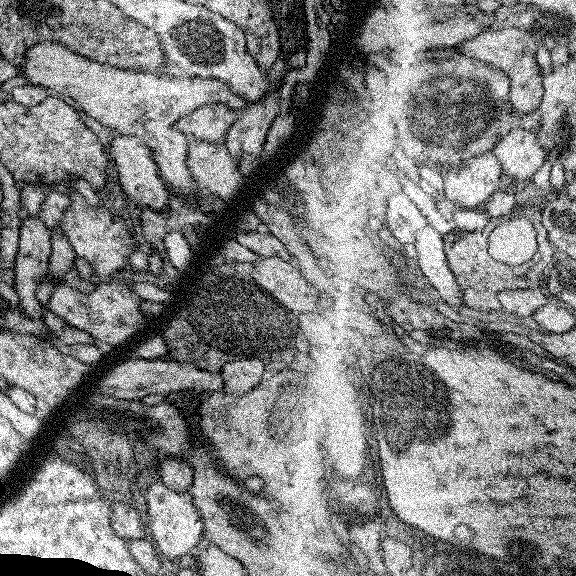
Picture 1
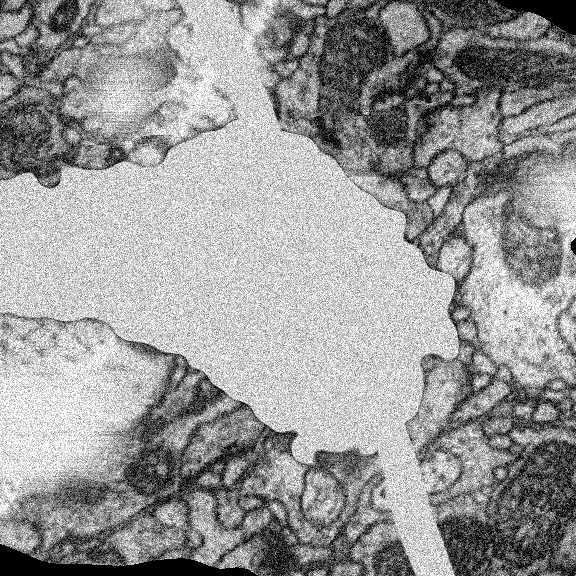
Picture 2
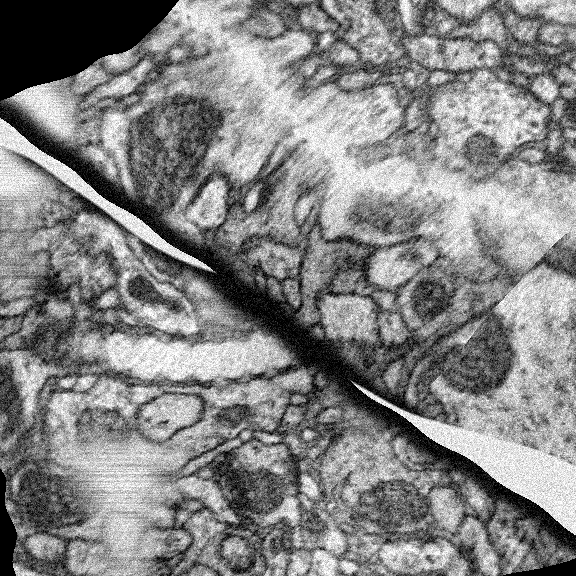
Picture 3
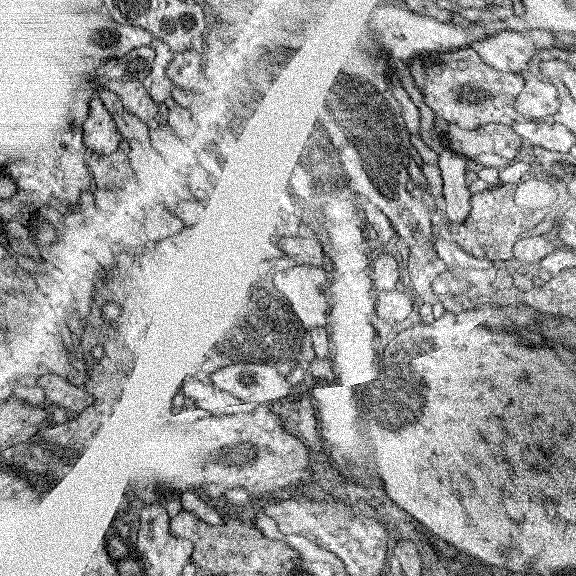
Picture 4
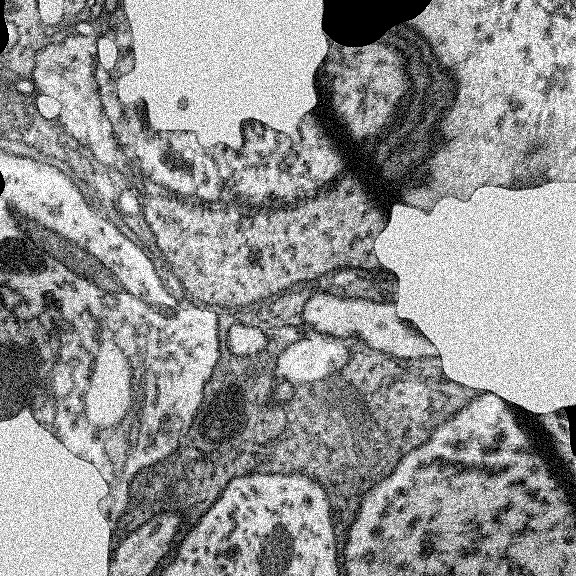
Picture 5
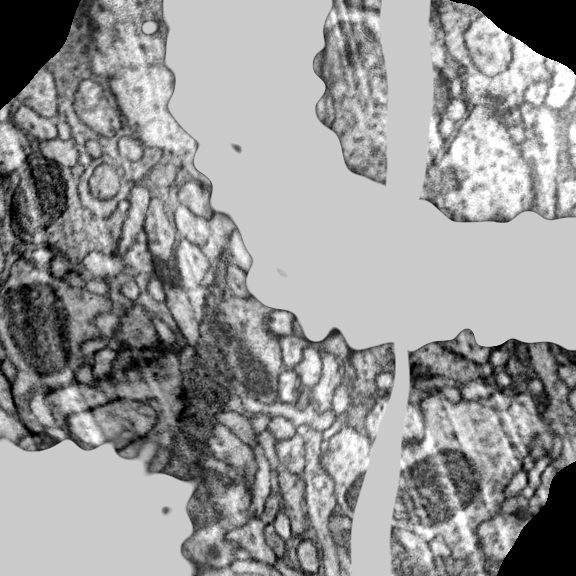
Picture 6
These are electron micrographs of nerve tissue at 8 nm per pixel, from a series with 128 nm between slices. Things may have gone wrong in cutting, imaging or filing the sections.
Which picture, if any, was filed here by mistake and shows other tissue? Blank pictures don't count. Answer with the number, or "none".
5

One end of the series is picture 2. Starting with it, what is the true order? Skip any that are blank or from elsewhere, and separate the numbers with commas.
2, 6, 3, 4, 1

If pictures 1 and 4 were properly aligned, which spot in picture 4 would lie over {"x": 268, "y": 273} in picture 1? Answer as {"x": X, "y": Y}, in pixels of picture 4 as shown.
{"x": 292, "y": 276}

